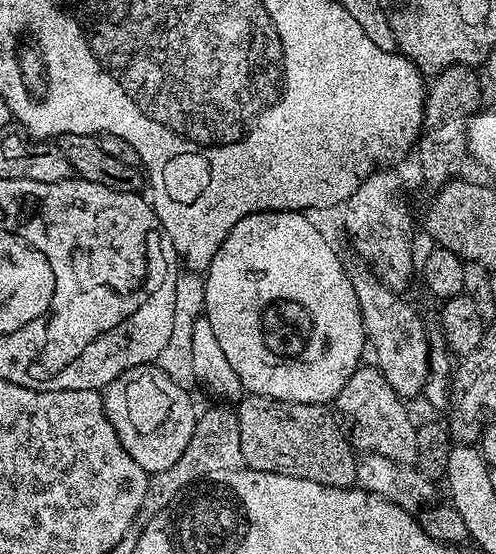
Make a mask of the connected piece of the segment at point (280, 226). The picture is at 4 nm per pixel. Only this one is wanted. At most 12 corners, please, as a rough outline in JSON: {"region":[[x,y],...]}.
{"region":[[297,210],[237,222],[204,317],[250,394],[330,404],[368,343]]}

